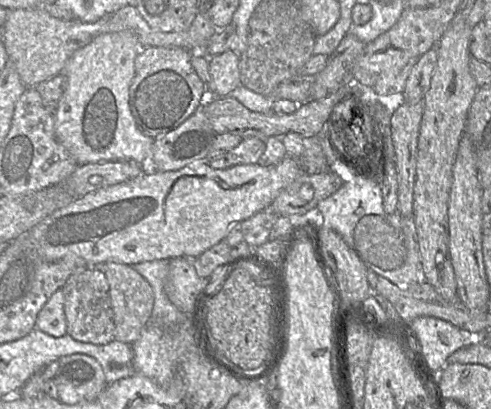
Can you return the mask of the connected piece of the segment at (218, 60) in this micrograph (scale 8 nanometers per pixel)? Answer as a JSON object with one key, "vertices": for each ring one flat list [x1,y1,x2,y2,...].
{"vertices":[[228,49,220,54,208,57,211,81,208,97,225,97,239,84,239,55]]}

